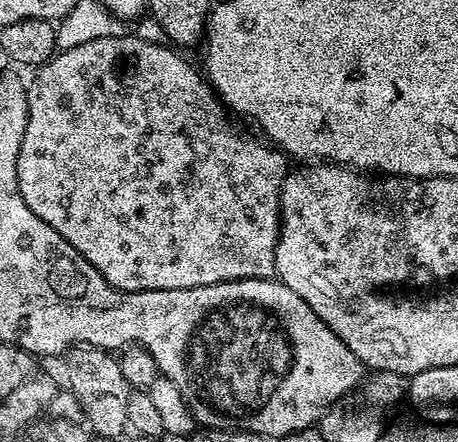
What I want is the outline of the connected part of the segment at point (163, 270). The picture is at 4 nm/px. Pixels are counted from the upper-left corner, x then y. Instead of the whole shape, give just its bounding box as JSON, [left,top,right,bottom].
[18,36,286,293]

